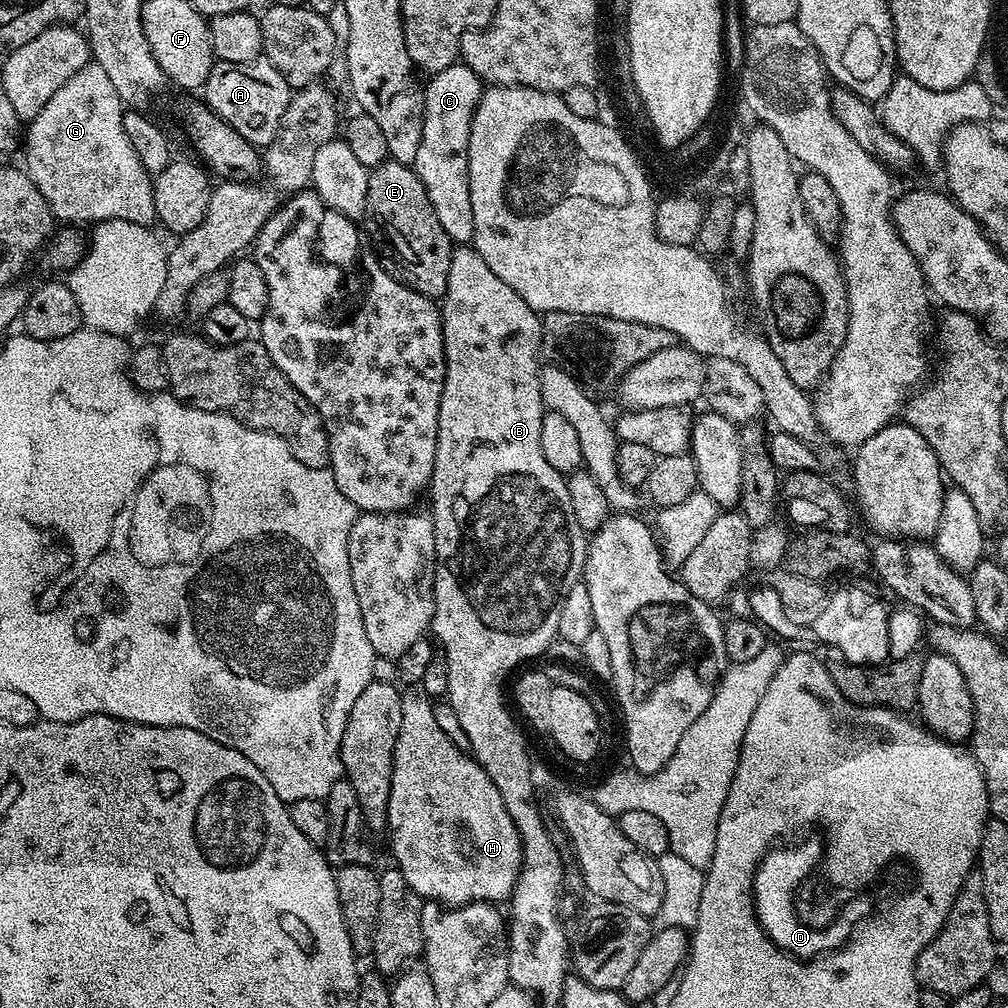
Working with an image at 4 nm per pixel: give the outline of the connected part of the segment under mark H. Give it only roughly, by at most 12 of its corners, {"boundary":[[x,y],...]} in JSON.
{"boundary":[[400,694],[387,831],[444,906],[507,901],[524,848],[498,786]]}

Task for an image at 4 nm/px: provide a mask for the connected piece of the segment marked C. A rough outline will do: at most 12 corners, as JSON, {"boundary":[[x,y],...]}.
{"boundary":[[427,77],[414,167],[457,245],[474,234],[470,126],[482,81]]}

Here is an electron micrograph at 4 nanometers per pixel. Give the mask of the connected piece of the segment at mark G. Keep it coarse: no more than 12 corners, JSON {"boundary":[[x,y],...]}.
{"boundary":[[89,62],[24,134],[53,217],[156,220],[114,82]]}

